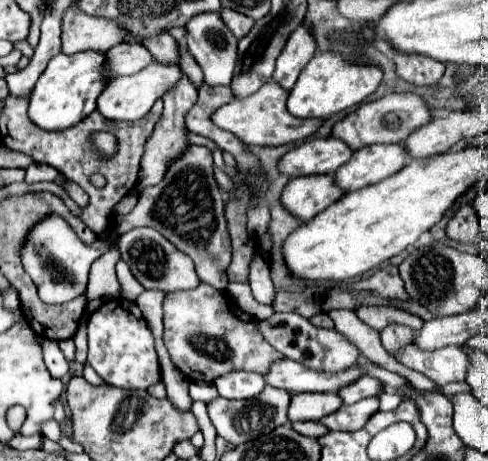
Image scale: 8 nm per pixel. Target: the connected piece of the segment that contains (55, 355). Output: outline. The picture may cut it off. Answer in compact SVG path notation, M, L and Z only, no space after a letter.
M47 342L43 344L43 358L45 358L45 364L51 372L53 378L61 378L69 372L69 362L65 360L65 356L61 354L59 346L55 342Z

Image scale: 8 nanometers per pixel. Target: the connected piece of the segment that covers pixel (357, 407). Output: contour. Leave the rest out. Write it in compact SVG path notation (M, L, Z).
M367 398L363 402L351 404L351 406L341 406L337 412L321 418L319 422L325 424L329 430L343 430L343 432L353 432L365 426L367 418L379 410L379 398Z

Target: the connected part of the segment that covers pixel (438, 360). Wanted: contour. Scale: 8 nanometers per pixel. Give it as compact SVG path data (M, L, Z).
M409 344L392 355L403 365L433 380L437 386L447 382L465 382L467 378L469 356L459 346L445 346L433 352L423 352Z

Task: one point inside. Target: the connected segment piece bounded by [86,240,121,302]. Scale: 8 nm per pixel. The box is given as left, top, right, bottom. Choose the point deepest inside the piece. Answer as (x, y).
(102, 280)

